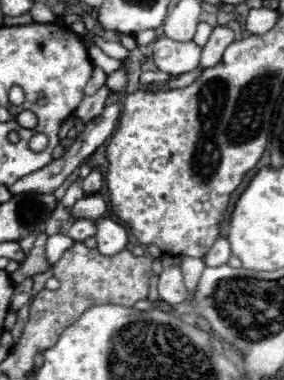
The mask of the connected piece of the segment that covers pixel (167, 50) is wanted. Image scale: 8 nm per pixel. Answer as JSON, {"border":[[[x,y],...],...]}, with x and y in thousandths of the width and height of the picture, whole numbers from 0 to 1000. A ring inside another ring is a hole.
{"border":[[[567,97],[539,113],[539,161],[553,182],[595,197],[637,197],[680,187],[701,171],[708,124],[680,108],[609,108],[595,97]]]}

